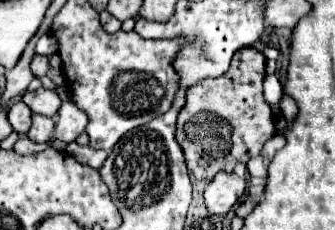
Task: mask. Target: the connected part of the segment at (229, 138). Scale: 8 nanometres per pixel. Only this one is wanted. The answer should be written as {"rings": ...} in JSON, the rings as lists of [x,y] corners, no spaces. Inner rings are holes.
{"rings":[[[246,46],[234,54],[230,70],[226,74],[218,78],[204,78],[188,88],[184,110],[180,110],[178,122],[176,122],[176,142],[184,150],[188,170],[198,180],[212,180],[218,172],[232,172],[238,162],[248,162],[250,158],[258,156],[264,142],[274,136],[274,118],[272,118],[270,106],[264,104],[264,96],[262,96],[264,66],[266,66],[266,58],[262,56],[262,52],[256,50],[254,46]],[[200,112],[216,114],[224,120],[214,120],[214,116],[196,116]]]}

